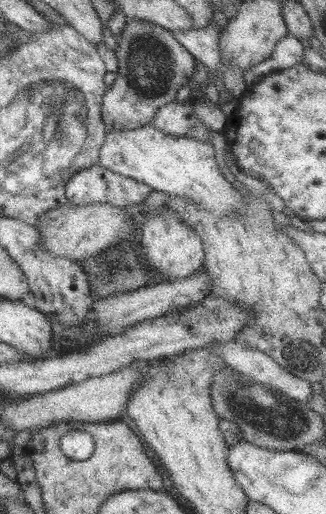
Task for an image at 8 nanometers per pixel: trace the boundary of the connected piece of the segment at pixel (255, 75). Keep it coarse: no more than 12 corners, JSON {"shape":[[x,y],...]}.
{"shape":[[288,35],[272,54],[245,72],[245,81],[302,62],[305,48],[297,36]]}

